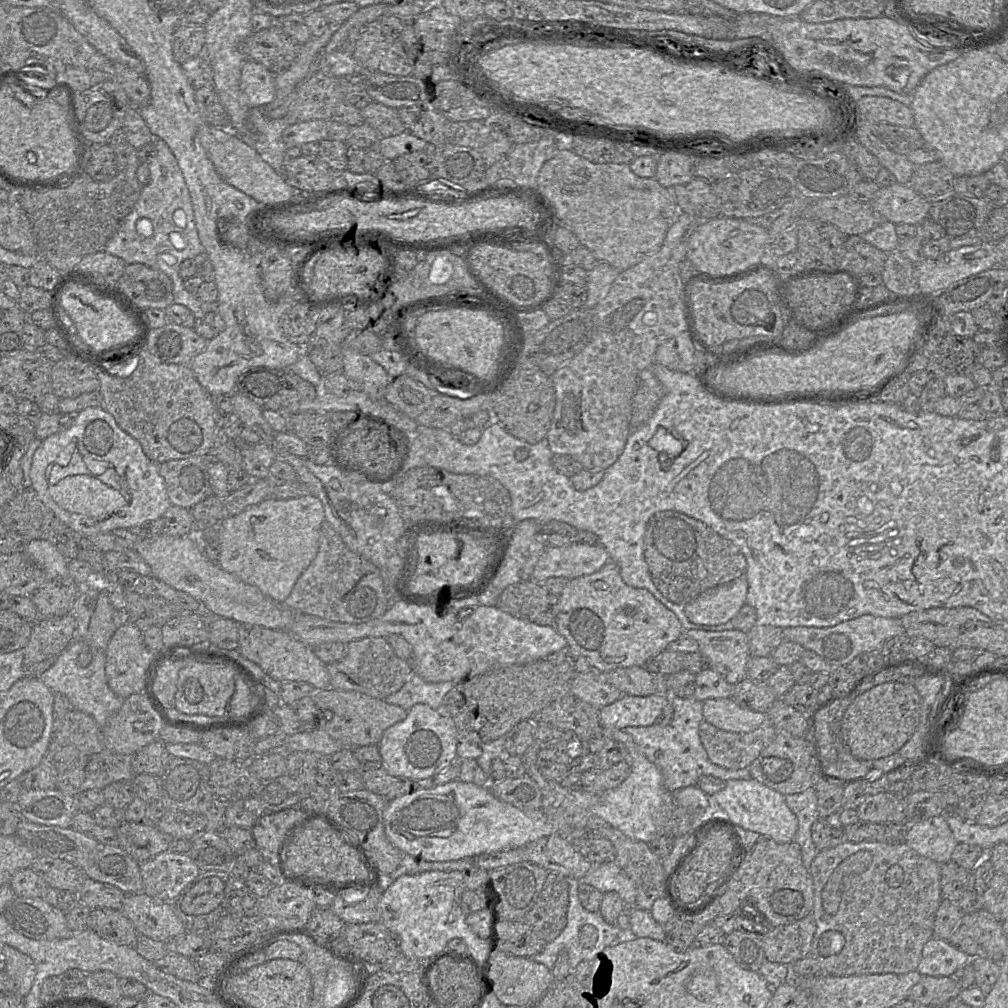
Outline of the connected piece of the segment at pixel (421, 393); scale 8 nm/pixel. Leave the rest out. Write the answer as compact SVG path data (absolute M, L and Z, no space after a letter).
M407 375L393 378L383 391L383 402L415 419L431 404L432 392Z

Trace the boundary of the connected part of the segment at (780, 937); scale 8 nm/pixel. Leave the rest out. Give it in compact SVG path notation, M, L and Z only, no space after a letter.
M812 913L791 924L771 928L762 937L765 959L791 966L809 956L815 931Z

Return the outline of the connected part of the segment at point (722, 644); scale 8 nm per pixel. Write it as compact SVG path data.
M686 630L683 634L695 640L707 666L717 671L731 685L746 678L750 659L747 634L737 630Z

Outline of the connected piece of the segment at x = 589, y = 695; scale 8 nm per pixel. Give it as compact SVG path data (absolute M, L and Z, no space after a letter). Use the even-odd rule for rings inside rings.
M593 669L576 673L570 693L597 708L611 704L622 696L618 688L604 679L603 673Z

